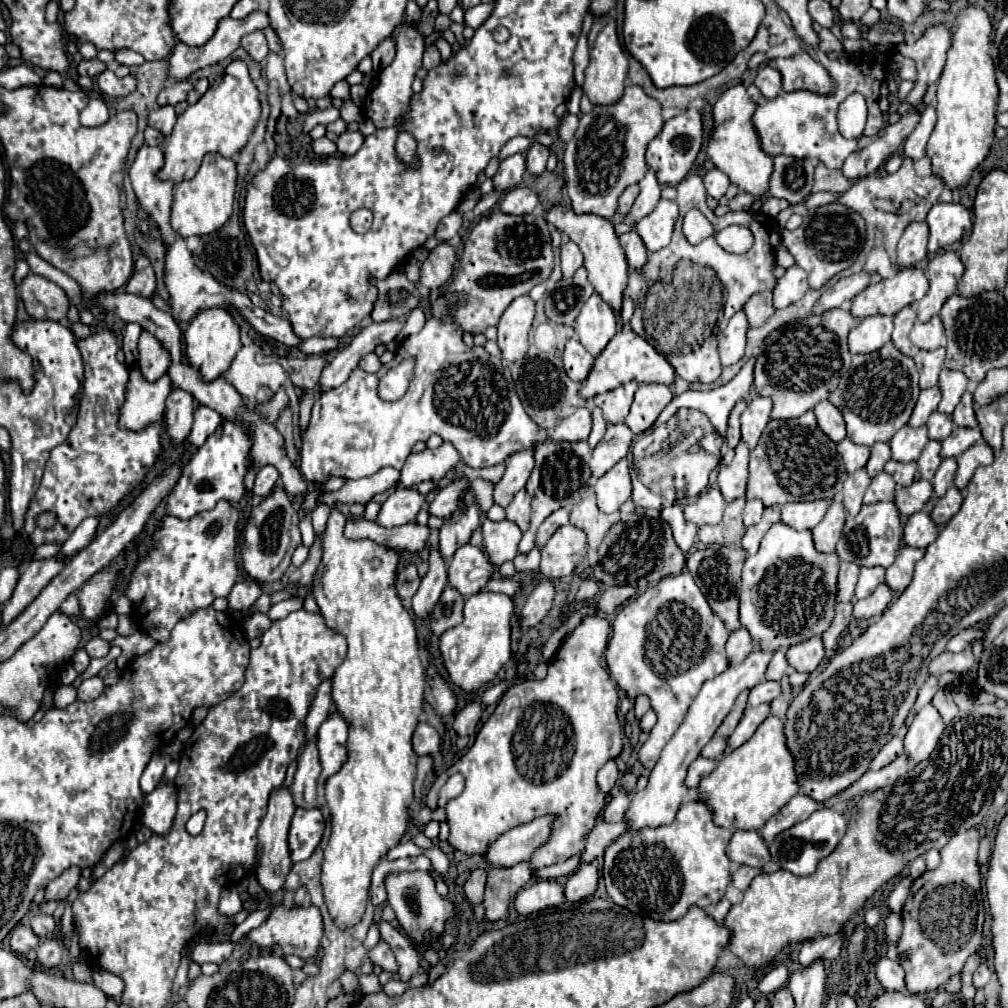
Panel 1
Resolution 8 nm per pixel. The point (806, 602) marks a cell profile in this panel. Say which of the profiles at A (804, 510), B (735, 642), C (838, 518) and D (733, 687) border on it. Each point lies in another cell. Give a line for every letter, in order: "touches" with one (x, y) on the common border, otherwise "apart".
A: touches (793, 527)
B: touches (750, 635)
C: touches (816, 548)
D: touches (763, 649)

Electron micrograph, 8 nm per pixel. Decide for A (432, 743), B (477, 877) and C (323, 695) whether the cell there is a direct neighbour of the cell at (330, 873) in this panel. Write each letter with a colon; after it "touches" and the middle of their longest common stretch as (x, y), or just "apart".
A: touches (411, 739)
B: apart
C: touches (331, 690)

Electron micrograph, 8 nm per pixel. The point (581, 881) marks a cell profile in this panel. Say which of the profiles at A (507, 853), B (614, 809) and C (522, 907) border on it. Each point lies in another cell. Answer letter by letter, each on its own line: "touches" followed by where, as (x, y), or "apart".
A: apart
B: apart
C: touches (564, 894)

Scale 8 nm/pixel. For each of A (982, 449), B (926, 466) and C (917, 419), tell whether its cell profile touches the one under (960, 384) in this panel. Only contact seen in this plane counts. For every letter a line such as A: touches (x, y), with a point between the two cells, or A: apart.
A: apart
B: apart
C: touches (940, 398)

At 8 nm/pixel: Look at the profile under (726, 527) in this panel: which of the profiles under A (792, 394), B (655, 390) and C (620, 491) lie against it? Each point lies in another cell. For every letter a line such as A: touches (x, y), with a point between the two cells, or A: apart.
A: apart
B: apart
C: apart

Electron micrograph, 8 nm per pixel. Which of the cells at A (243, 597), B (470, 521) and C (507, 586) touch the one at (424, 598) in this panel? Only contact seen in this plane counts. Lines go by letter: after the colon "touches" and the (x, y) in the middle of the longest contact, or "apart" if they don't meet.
A: apart
B: touches (440, 551)
C: apart

